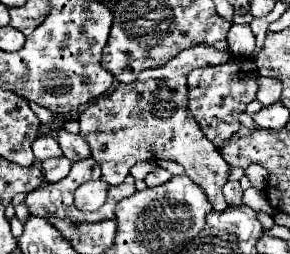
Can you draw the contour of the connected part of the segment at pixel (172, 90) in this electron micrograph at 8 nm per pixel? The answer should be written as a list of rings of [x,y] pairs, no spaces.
[[[195,44],[181,50],[177,58],[171,58],[165,66],[141,70],[133,84],[117,84],[109,94],[95,100],[81,116],[81,136],[91,146],[91,156],[101,166],[101,180],[111,186],[121,184],[131,166],[145,160],[173,160],[185,168],[185,174],[205,190],[213,210],[225,210],[227,202],[221,194],[227,182],[229,164],[221,158],[219,148],[215,148],[195,118],[187,108],[187,74],[197,66],[215,66],[225,62],[229,52],[213,50],[207,44]]]

